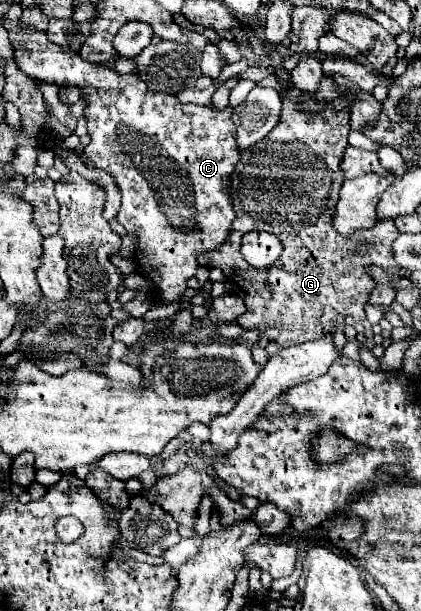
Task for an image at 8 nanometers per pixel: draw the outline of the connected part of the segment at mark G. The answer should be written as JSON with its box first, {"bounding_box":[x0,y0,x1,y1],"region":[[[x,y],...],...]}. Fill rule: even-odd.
{"bounding_box":[197,77,399,349],"region":[[[331,77],[321,79],[319,91],[305,93],[295,87],[295,95],[311,95],[315,103],[327,103],[327,107],[319,115],[311,115],[311,111],[297,109],[299,99],[283,99],[275,129],[255,143],[255,147],[241,151],[239,165],[231,175],[231,197],[237,219],[225,245],[203,252],[197,258],[200,266],[221,269],[227,281],[247,293],[247,313],[241,315],[237,323],[243,329],[267,335],[269,343],[277,343],[281,349],[319,339],[323,335],[321,315],[325,307],[333,307],[341,315],[365,315],[365,301],[375,289],[375,279],[367,273],[369,265],[379,265],[393,275],[399,271],[391,249],[399,237],[399,229],[393,221],[377,223],[349,237],[339,235],[331,223],[337,193],[345,179],[339,165],[349,145],[347,115],[351,115],[349,107],[355,95],[351,95],[351,91],[339,91],[339,87],[331,83]],[[247,231],[269,231],[283,241],[279,267],[255,269],[239,259],[243,256],[239,243]],[[359,239],[371,243],[367,255],[355,255],[355,243],[359,243]]]}

